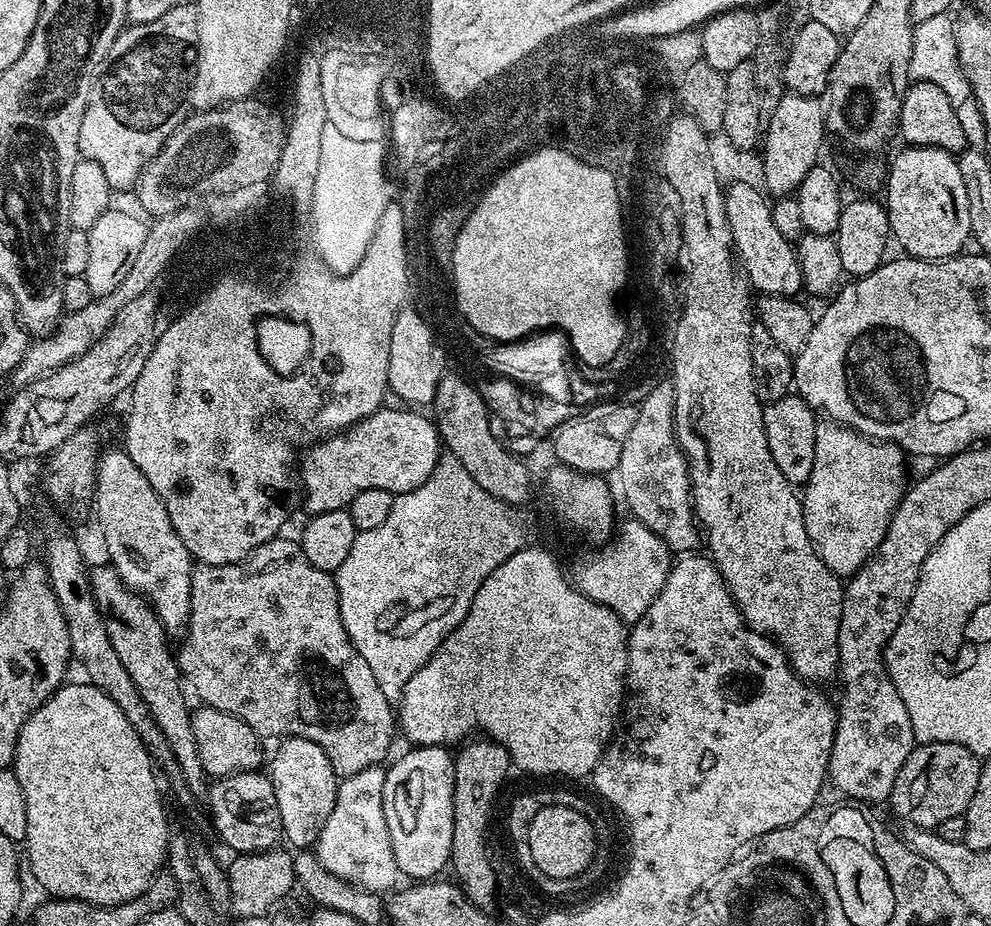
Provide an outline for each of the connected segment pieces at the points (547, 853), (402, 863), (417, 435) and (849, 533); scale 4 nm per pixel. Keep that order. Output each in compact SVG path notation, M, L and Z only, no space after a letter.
M548 802L538 815L529 822L529 844L534 863L550 878L574 879L591 866L595 859L596 828L592 822L578 810L562 804Z
M412 746L396 761L387 765L384 773L382 798L386 810L386 826L390 826L390 840L394 846L394 858L401 873L413 881L431 881L439 877L443 868L449 867L454 842L454 778L456 761L447 747Z
M381 406L331 438L313 443L305 456L303 453L305 513L347 508L354 494L362 490L381 488L393 494L409 492L430 476L442 455L440 431L429 417L427 420L420 413L423 411L409 410L404 406L388 407Z
M824 418L816 425L814 444L814 470L810 470L808 483L802 488L806 534L810 534L816 553L826 562L831 572L841 578L853 576L878 550L882 538L886 538L888 527L900 499L909 487L908 468L904 465L906 452L897 444L887 440L874 440L862 436L855 428L837 424Z

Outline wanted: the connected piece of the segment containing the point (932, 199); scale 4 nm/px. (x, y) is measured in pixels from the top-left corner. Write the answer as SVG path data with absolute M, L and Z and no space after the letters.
M930 146L901 147L901 152L886 168L886 189L888 188L888 221L892 231L891 239L904 247L907 255L919 260L949 260L951 256L959 256L965 251L964 243L969 243L970 201L966 199L966 182L962 182L962 170L959 159L953 153Z

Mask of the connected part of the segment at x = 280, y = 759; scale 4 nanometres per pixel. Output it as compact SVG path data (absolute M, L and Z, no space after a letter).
M290 736L279 741L276 753L271 753L272 772L270 779L274 786L274 798L278 798L278 814L280 815L280 830L285 841L289 840L296 850L308 850L315 845L316 840L322 834L322 826L326 826L326 818L330 818L330 810L334 810L334 798L336 797L336 785L338 777L336 771L330 766L330 758L310 738L298 738Z

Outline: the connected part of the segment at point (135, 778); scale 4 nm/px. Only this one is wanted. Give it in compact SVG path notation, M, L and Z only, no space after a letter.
M65 683L59 688L39 710L24 723L20 731L20 737L16 743L16 755L14 757L14 771L22 791L26 798L26 834L25 841L28 846L26 863L34 870L34 875L45 886L49 897L62 900L85 900L88 904L97 904L103 908L109 908L122 902L137 900L148 888L152 877L161 871L168 854L168 825L169 817L164 817L164 804L160 801L160 788L156 785L158 772L148 755L142 738L130 726L126 714L118 710L118 706L102 690L98 690L92 684Z

